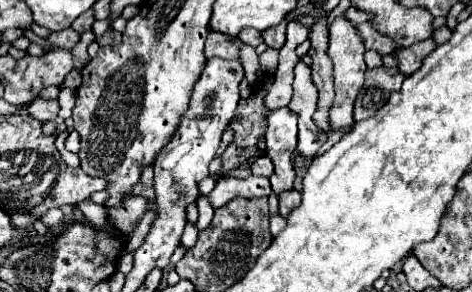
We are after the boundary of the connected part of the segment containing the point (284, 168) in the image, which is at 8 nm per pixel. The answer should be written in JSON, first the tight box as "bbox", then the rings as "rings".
{"bbox":[266,106,298,196],"rings":[[[286,106],[276,108],[268,116],[266,130],[266,156],[274,162],[274,174],[270,184],[276,196],[292,190],[296,172],[294,172],[294,152],[298,142],[298,116]]]}

